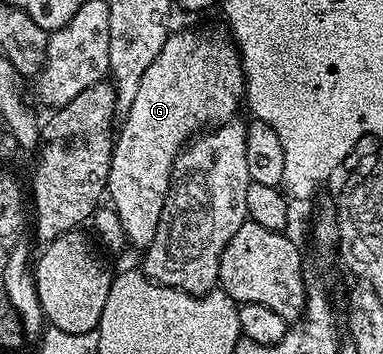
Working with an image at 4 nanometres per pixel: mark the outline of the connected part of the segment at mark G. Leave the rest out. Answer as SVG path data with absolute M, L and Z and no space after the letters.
M190 29L171 32L164 47L160 47L160 55L156 55L148 71L144 71L136 99L132 99L132 107L124 115L123 121L126 122L123 125L121 122L117 130L114 153L110 156L110 174L106 180L108 201L110 197L109 204L122 220L127 242L135 245L138 251L145 251L156 235L158 216L170 190L170 176L178 154L195 135L201 134L207 127L217 127L235 120L237 113L234 112L241 105L243 108L246 75L242 71L242 59L237 48L231 38L226 37L218 33L193 33Z

